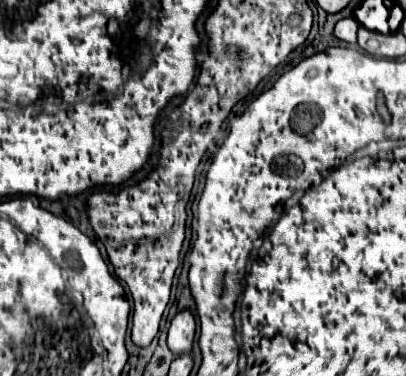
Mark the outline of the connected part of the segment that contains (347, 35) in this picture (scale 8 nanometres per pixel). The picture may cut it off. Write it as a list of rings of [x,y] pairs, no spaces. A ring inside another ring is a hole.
[[[345,17],[345,19],[337,21],[335,37],[349,43],[349,45],[355,45],[357,43],[357,29],[359,29],[359,23],[353,17]]]

